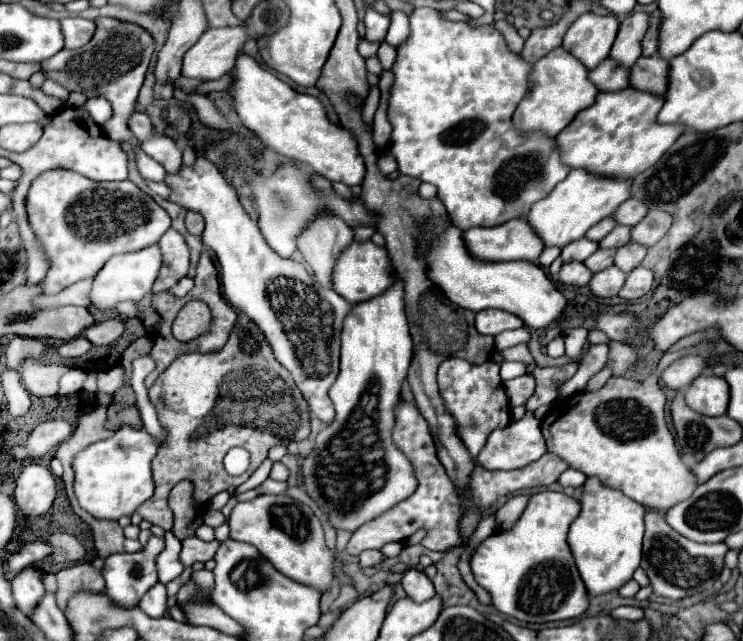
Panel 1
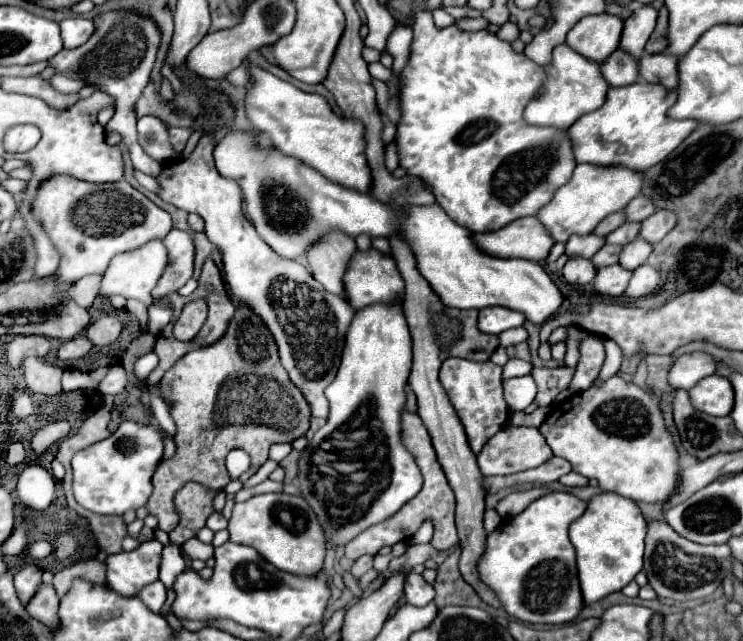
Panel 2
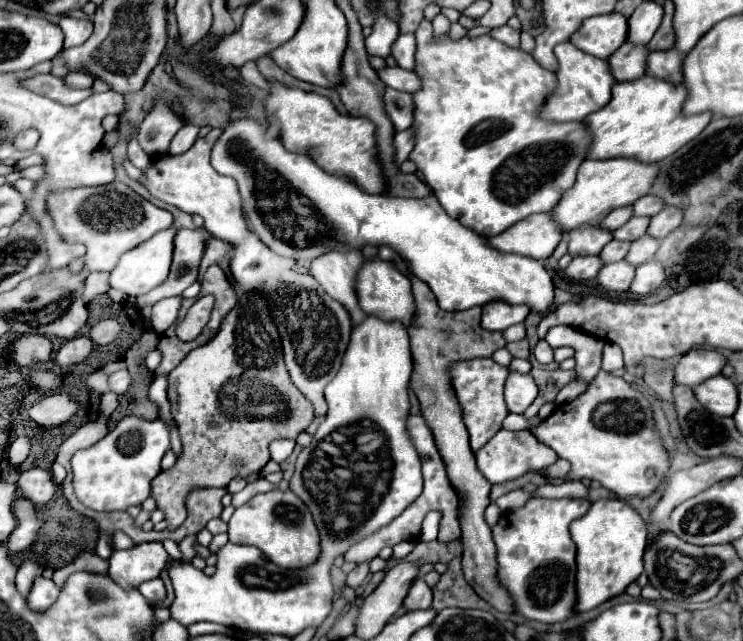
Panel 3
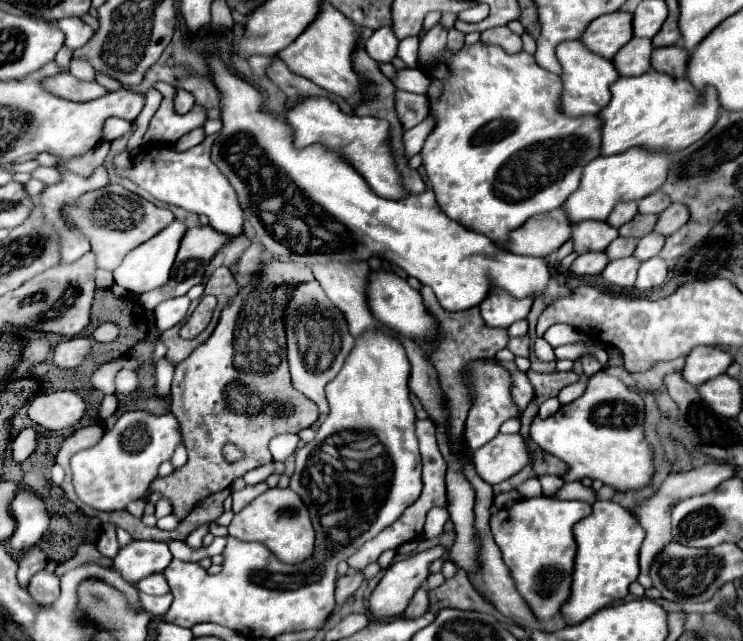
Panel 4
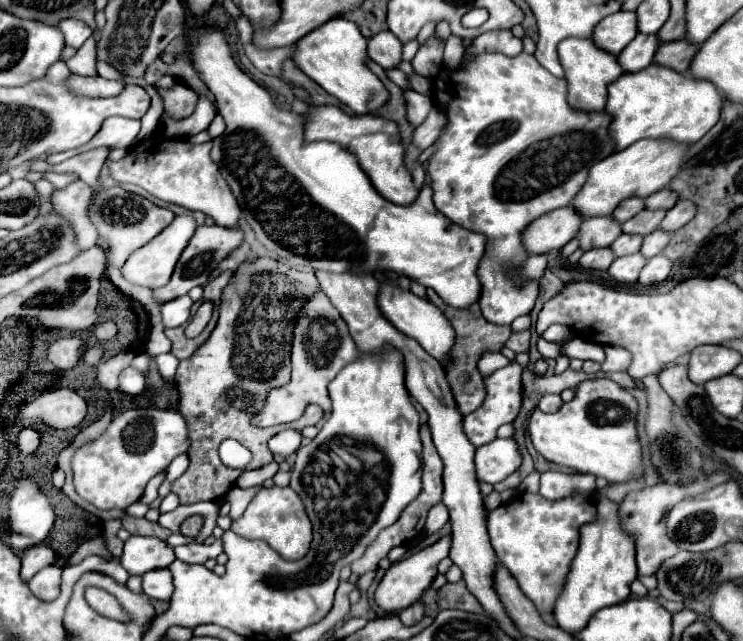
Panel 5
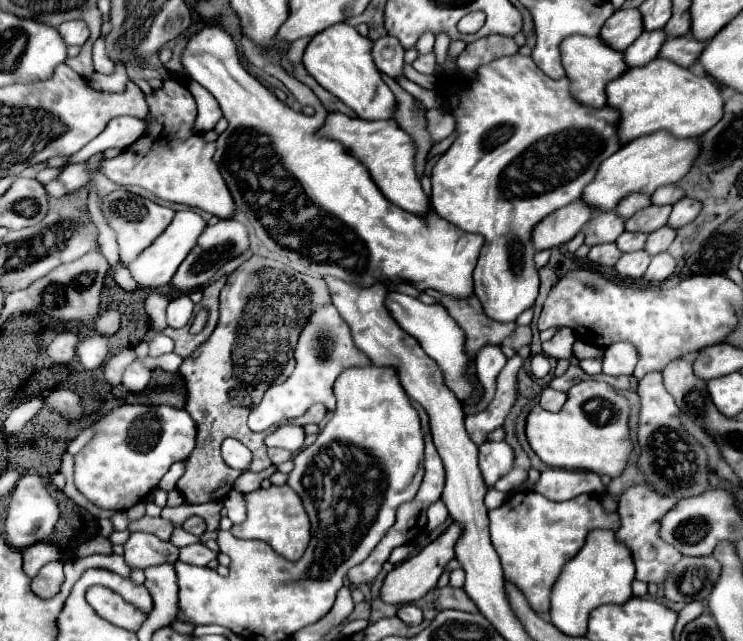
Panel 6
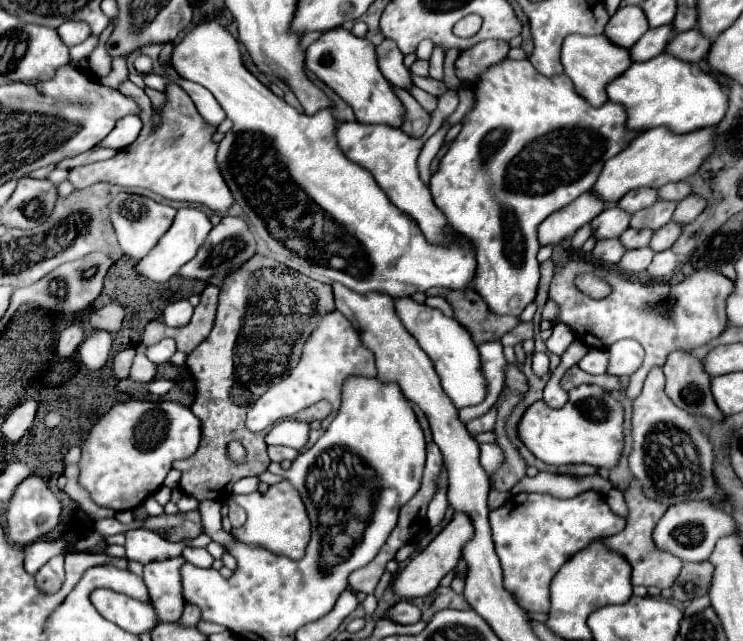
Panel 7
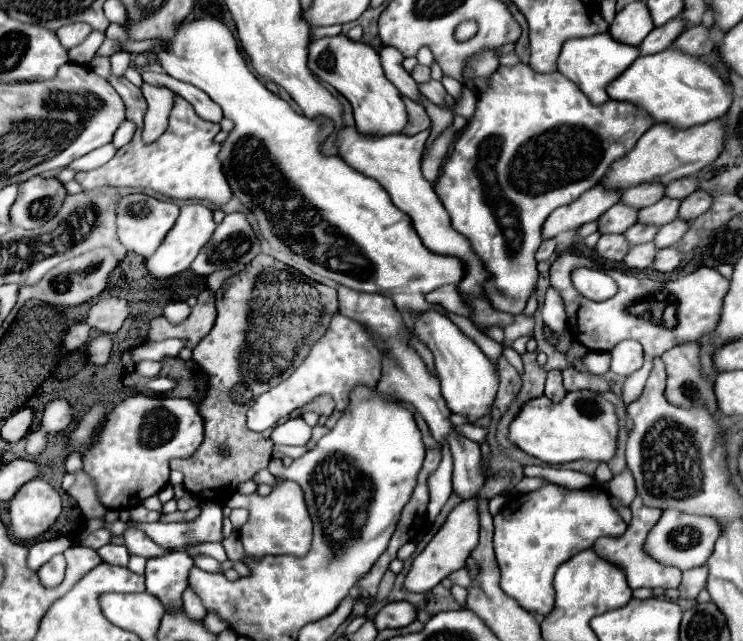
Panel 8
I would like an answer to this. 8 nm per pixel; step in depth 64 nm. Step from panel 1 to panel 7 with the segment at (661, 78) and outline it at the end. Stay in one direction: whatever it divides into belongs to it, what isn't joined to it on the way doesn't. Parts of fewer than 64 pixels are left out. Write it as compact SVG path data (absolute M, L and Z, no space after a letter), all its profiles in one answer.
M692 28L688 32L678 32L670 40L666 52L676 56L676 58L682 58L686 62L698 62L708 54L710 46L712 46L712 42L704 34L700 34L700 30Z

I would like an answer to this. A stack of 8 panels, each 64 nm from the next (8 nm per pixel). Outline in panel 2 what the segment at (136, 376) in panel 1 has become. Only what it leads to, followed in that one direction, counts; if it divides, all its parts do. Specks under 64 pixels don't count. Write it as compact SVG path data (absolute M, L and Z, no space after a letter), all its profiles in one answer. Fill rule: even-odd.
M146 354L144 358L140 358L136 362L136 376L138 378L146 378L156 366L158 366L158 356L156 354ZM140 362L142 362L142 370L140 370Z

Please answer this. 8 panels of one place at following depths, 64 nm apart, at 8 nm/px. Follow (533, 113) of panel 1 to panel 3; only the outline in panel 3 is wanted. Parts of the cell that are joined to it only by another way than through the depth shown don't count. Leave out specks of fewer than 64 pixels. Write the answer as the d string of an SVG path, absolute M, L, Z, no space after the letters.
M570 42L558 44L554 48L554 54L558 58L558 88L550 94L548 102L542 108L542 116L546 120L556 122L570 122L570 120L584 120L588 114L604 108L610 102L610 88L614 84L614 76L608 68L606 60L600 60L596 56L590 56L576 48Z

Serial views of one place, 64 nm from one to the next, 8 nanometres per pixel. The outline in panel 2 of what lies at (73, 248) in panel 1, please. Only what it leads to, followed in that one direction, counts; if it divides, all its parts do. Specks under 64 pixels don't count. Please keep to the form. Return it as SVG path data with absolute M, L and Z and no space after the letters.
M56 176L56 180L48 180L40 186L34 216L60 250L62 262L56 274L68 282L76 282L86 274L102 274L116 254L140 248L154 238L164 238L172 230L170 214L124 180L112 184L84 184L80 180L68 180L68 176Z

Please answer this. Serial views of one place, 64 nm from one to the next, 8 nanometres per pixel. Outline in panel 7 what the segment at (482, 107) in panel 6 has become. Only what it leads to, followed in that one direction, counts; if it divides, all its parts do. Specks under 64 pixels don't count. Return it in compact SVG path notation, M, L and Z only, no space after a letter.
M502 60L480 76L474 110L464 116L460 134L440 160L438 172L432 174L430 190L448 224L474 244L478 262L474 286L488 300L492 312L520 316L534 300L540 278L536 260L540 222L588 192L604 162L620 154L640 134L626 128L626 118L622 104L608 100L604 106L594 108L580 98L566 74L542 76L528 60Z

